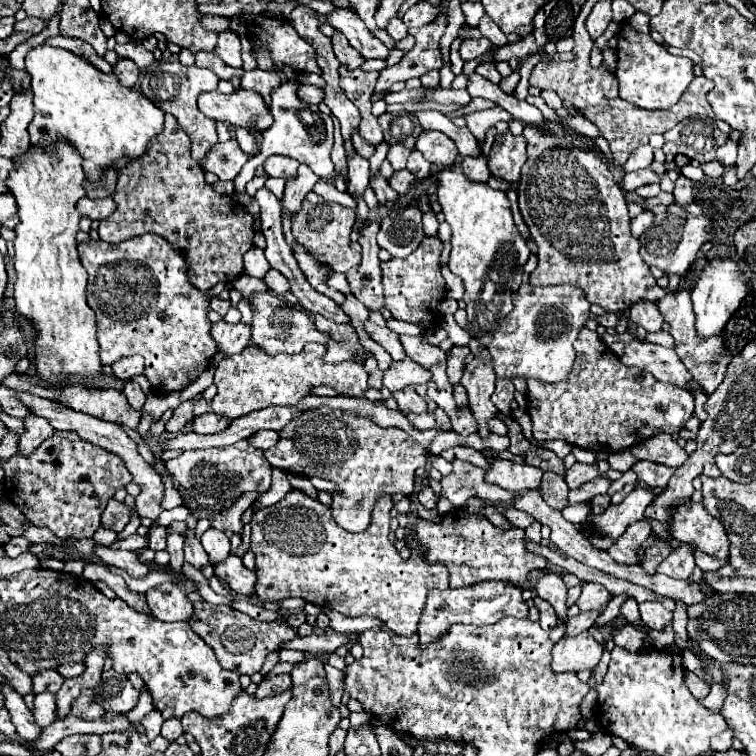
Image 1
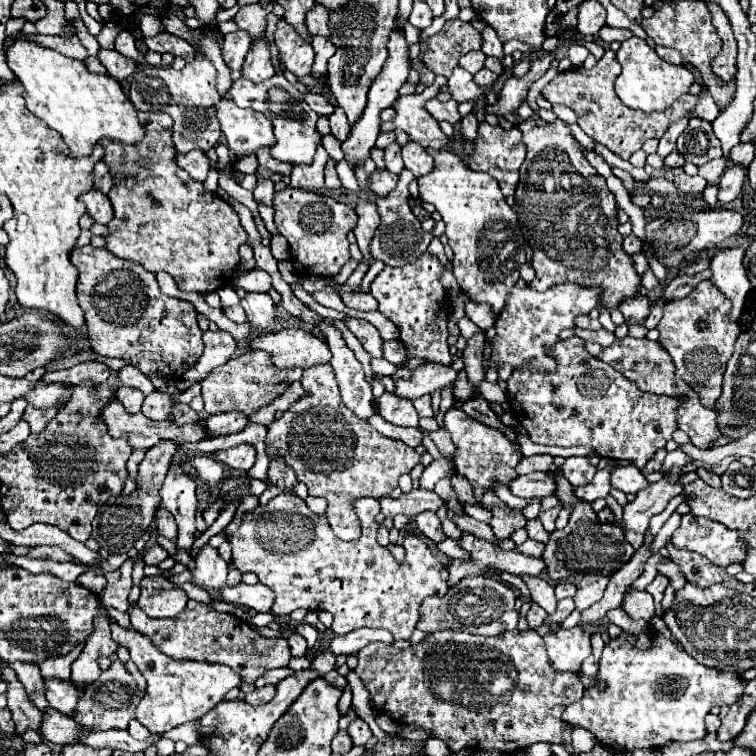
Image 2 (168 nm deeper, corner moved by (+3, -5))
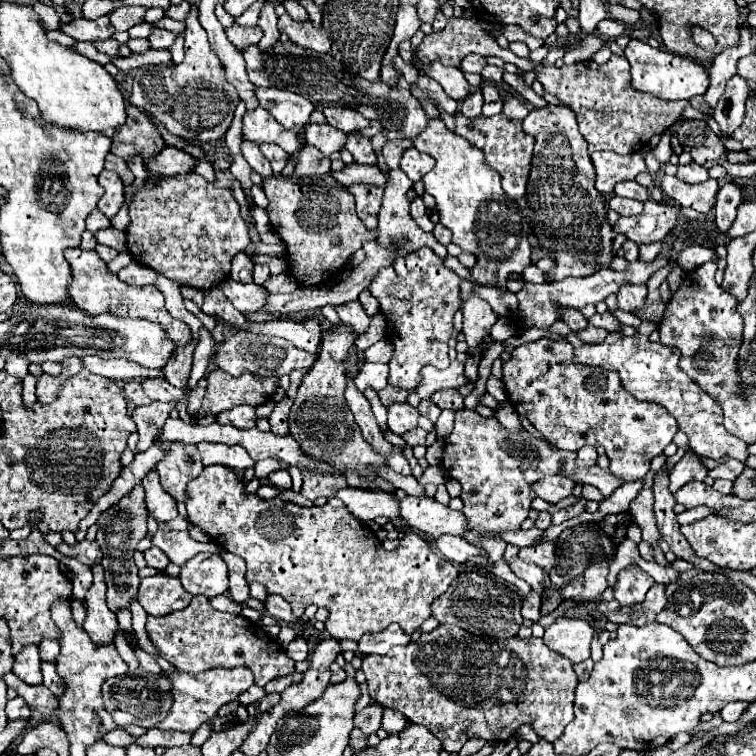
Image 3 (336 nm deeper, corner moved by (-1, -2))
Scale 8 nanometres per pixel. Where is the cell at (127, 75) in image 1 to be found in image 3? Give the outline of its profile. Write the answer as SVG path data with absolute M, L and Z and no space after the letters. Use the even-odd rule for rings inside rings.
M106 39L106 41L94 41L94 47L100 51L100 53L106 53L110 57L116 57L118 55L118 45L114 39Z

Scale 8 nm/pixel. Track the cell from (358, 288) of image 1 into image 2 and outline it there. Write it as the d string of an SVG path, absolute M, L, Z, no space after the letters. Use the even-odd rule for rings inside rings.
M358 202L356 212L358 212L358 226L354 228L354 234L358 240L358 248L362 252L362 262L372 264L374 258L370 258L370 238L374 236L374 230L380 224L380 216L376 204L372 202Z

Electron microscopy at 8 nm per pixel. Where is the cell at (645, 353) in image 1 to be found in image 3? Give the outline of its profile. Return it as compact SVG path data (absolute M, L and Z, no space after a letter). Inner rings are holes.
M608 333L608 337L598 345L582 345L574 349L574 361L582 365L590 365L590 367L604 367L608 371L618 371L622 387L630 395L662 405L678 421L678 429L688 435L688 447L694 453L714 459L714 461L720 461L722 457L730 457L746 465L746 459L750 455L748 445L732 437L722 427L722 409L706 391L702 391L678 367L680 355L676 347L652 343L644 335L622 337L620 333Z

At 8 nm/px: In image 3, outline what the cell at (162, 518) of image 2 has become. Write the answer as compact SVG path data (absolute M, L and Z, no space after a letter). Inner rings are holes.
M154 469L142 479L142 487L146 493L146 509L156 517L158 523L166 523L166 521L172 521L174 517L178 517L176 501L170 499L170 495L166 495L166 491L162 491L158 473Z

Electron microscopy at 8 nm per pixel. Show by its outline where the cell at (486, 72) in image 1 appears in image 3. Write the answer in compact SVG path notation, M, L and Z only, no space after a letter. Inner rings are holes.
M486 65L480 75L482 75L482 79L484 79L486 83L490 83L490 85L500 85L500 83L502 83L502 75L504 75L504 69L494 67L494 65Z

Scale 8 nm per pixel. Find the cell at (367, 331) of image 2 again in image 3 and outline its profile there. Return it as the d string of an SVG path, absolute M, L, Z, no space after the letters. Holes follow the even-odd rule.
M360 301L336 305L334 309L336 309L338 317L340 317L344 323L348 323L348 325L352 325L352 327L356 329L356 333L364 333L366 327L370 325L370 319L368 319L364 307L360 305Z

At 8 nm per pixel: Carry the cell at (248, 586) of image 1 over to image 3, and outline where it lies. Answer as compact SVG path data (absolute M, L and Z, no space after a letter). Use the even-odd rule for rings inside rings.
M268 595L268 601L266 601L266 611L274 617L274 619L280 619L284 621L286 625L294 625L298 619L292 615L292 609L290 605L278 597L278 595Z

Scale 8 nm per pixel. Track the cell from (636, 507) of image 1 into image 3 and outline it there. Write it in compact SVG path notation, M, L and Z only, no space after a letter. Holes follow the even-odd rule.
M686 451L686 455L674 465L674 471L670 471L670 491L676 493L682 485L688 481L704 481L708 475L708 467L702 463L700 455L694 451Z

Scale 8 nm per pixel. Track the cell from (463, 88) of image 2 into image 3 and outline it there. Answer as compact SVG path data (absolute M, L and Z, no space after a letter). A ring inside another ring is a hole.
M414 61L412 63L420 73L428 75L430 79L438 81L442 85L442 89L456 101L462 101L466 99L466 95L470 95L470 85L468 81L464 79L462 71L458 67L446 67L442 63L432 63L432 65L426 65L426 63L420 63L420 61Z

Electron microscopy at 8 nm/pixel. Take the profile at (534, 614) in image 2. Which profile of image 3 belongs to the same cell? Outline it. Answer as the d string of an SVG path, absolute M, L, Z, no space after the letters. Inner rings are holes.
M530 591L524 599L522 599L522 617L530 619L530 621L538 621L540 619L540 595L536 591Z

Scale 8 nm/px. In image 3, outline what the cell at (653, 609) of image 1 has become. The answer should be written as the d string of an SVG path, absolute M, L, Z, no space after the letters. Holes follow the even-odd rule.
M628 565L626 569L622 569L618 573L618 581L614 585L614 599L620 605L642 603L648 589L652 587L652 583L654 583L654 579L648 573L644 573L636 565Z

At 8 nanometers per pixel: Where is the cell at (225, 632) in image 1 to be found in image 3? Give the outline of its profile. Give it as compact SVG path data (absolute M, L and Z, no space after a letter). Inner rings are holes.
M202 595L194 597L186 609L174 611L166 617L148 617L146 631L160 655L180 671L200 673L214 667L232 669L244 665L254 673L258 687L294 673L294 661L278 641L270 639L256 623L246 621L242 615L216 611Z

